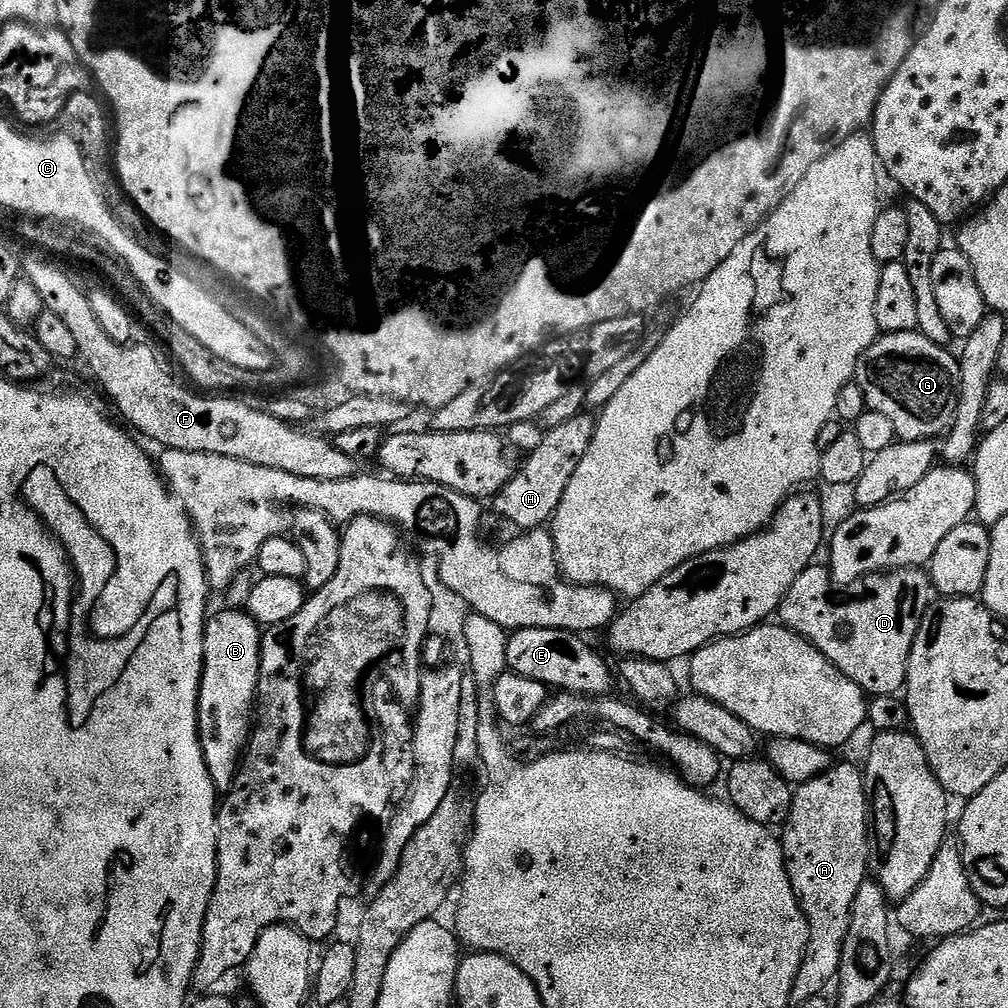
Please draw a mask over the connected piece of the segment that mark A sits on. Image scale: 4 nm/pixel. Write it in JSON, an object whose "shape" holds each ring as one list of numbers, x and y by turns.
{"shape":[[833,763,828,771,810,782,799,785,792,794,792,809,787,824,782,828,784,861,794,886,794,894,800,900,800,908,808,923,808,945,790,990,793,1002,809,1000,811,996,823,996,835,981,842,962,842,946,846,942,846,930,850,930,850,910,862,882,870,876,870,794,864,788,864,773,852,764]]}

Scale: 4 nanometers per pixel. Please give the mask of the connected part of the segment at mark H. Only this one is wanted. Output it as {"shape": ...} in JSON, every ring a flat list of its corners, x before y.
{"shape":[[579,414,572,420,545,431,538,450,527,453,524,465,513,471,504,491,494,497,496,512,504,520,509,520,516,530,531,530,547,525,552,515,562,502,562,494,566,494,566,486,570,486,570,478,574,470,578,470,578,462,590,450,592,435,596,429,596,420,586,414]]}

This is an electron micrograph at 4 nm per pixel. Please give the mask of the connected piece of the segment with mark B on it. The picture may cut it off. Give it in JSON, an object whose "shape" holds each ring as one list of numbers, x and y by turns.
{"shape":[[247,611,220,612,209,615,204,626,204,673,200,683,200,701,198,702,198,726,200,727,200,745,210,770,217,793,227,794,232,789,236,772,240,769,241,759,248,747,254,727,254,709,256,707,256,687,260,677,260,638,261,625]]}

